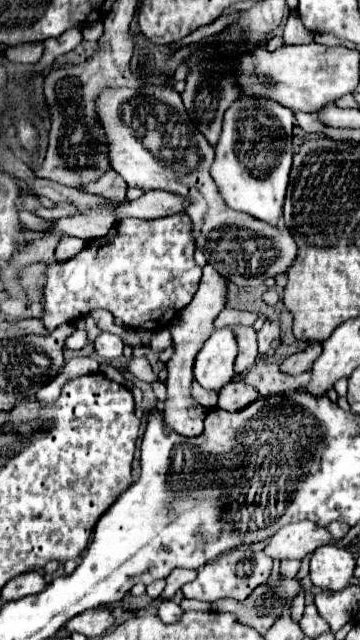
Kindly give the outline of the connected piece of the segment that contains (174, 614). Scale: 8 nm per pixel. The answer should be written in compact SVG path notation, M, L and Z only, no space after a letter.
M163 601L159 607L159 617L163 623L175 623L181 619L181 615L183 615L183 609L173 601Z

